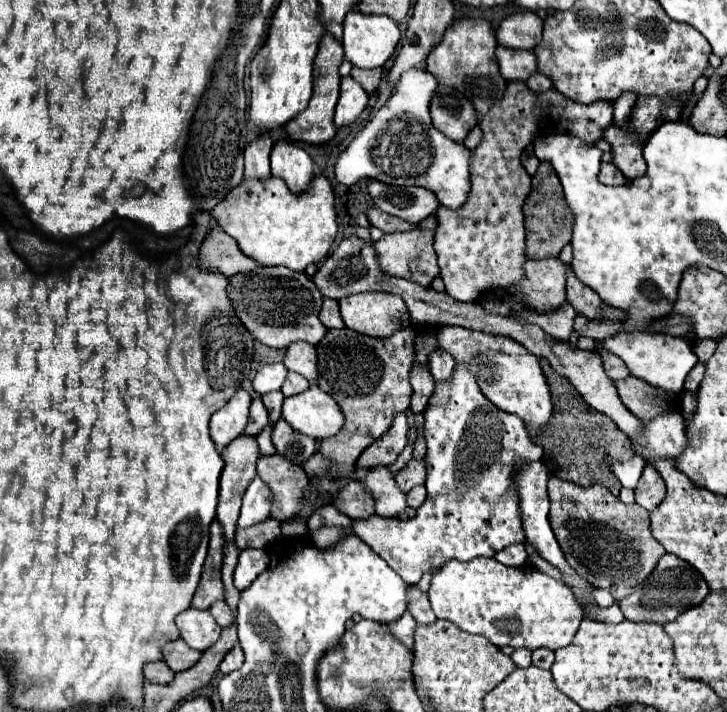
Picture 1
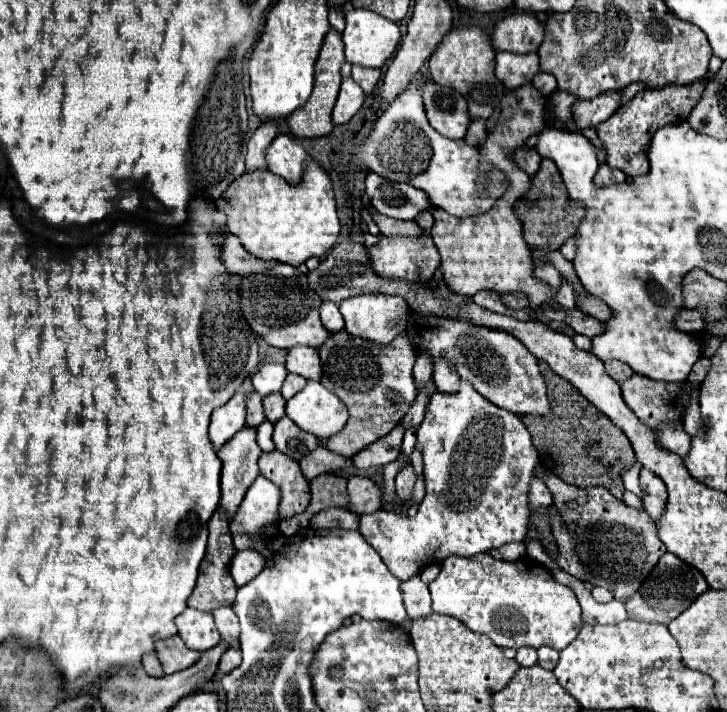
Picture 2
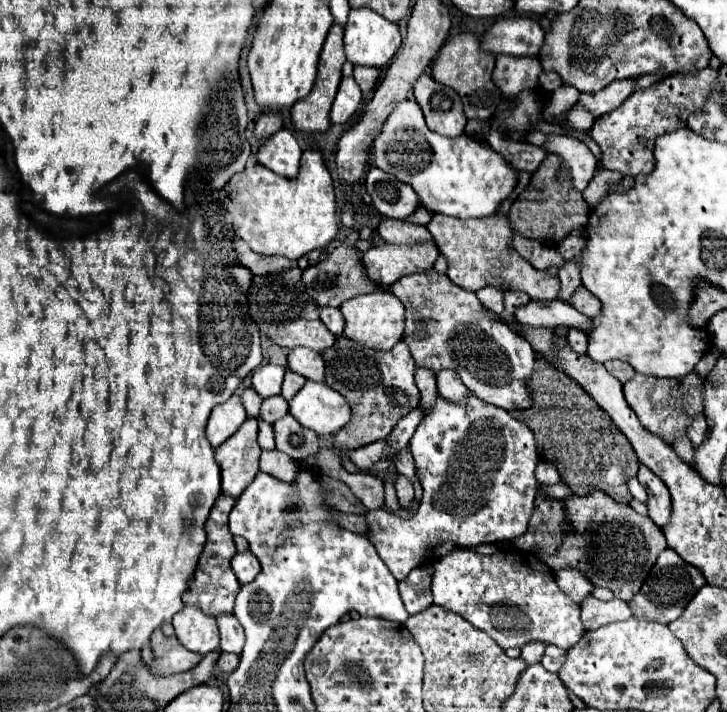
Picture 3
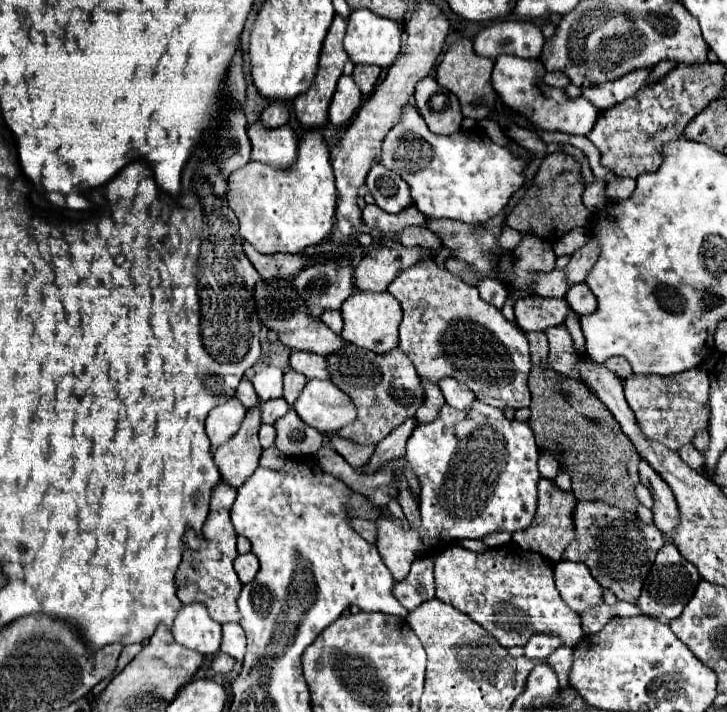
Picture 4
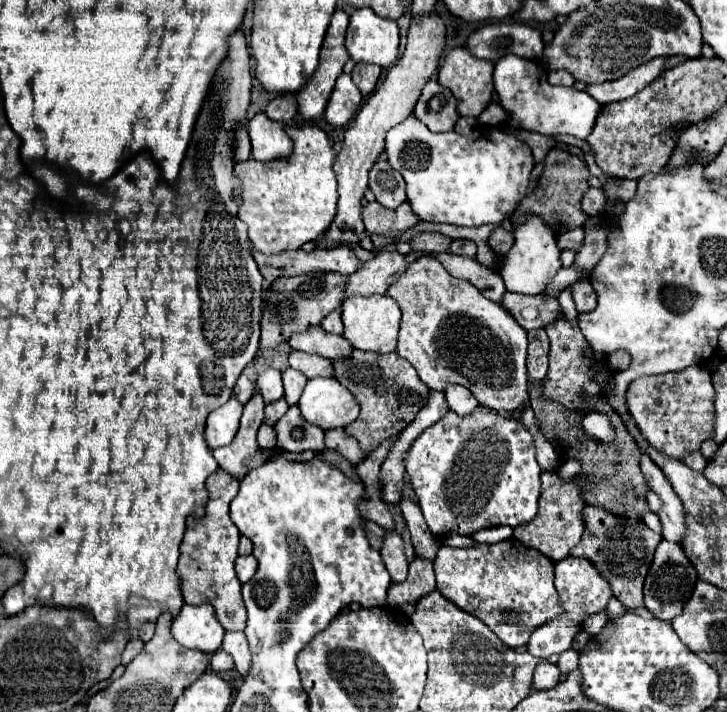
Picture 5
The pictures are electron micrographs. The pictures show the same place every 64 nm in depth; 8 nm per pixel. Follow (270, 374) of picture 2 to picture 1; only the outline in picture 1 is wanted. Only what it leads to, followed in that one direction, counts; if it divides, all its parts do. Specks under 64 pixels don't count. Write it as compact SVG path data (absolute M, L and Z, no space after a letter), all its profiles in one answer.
M282 362L264 364L264 366L260 366L260 370L254 376L254 382L252 382L254 384L254 390L258 394L280 390L280 386L286 380L286 374L288 374L288 370L286 370L286 366Z

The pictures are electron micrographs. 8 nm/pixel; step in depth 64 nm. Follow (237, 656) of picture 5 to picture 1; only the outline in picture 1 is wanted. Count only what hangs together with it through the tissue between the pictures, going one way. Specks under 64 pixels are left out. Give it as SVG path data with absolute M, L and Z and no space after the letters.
M224 600L214 602L214 606L210 608L210 614L216 618L216 622L218 622L220 626L230 626L230 624L232 624L232 612L228 610L228 606L226 606Z

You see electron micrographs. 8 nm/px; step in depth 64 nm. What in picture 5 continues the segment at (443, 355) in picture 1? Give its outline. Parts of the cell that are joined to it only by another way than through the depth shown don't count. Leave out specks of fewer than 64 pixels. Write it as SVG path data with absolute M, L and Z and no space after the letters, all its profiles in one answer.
M448 386L448 390L444 390L444 394L446 394L450 410L456 410L462 416L470 414L478 406L476 398L472 398L470 390L464 386Z

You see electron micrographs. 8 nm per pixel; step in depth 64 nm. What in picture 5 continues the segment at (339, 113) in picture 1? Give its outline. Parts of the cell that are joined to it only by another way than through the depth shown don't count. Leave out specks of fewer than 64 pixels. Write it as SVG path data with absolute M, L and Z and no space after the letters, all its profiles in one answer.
M342 74L332 90L324 118L334 126L344 126L356 116L360 104L362 104L360 90L352 82L350 74Z

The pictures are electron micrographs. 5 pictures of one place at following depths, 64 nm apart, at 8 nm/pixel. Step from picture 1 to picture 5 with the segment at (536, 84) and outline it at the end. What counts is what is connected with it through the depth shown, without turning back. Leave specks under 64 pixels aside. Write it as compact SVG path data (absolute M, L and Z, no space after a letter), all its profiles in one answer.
M554 70L554 72L548 74L548 82L550 84L560 84L560 86L572 86L574 78L566 70Z

